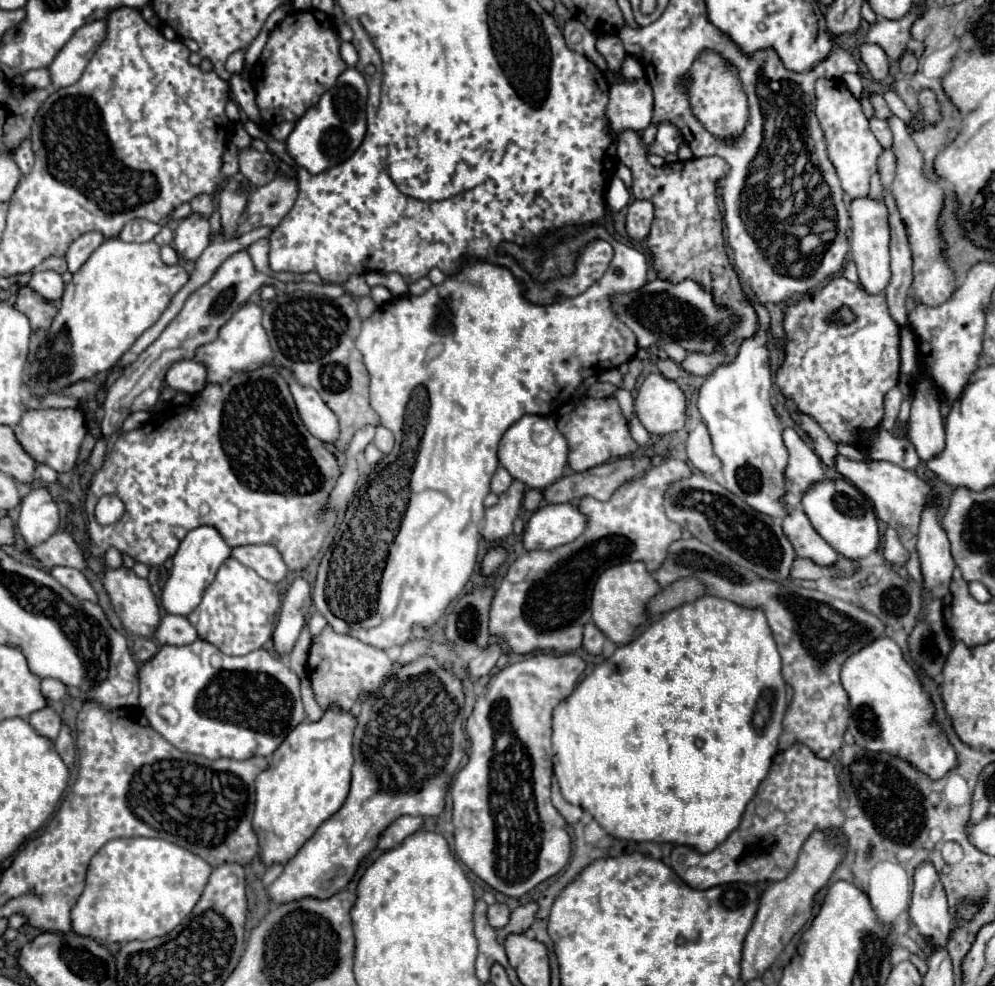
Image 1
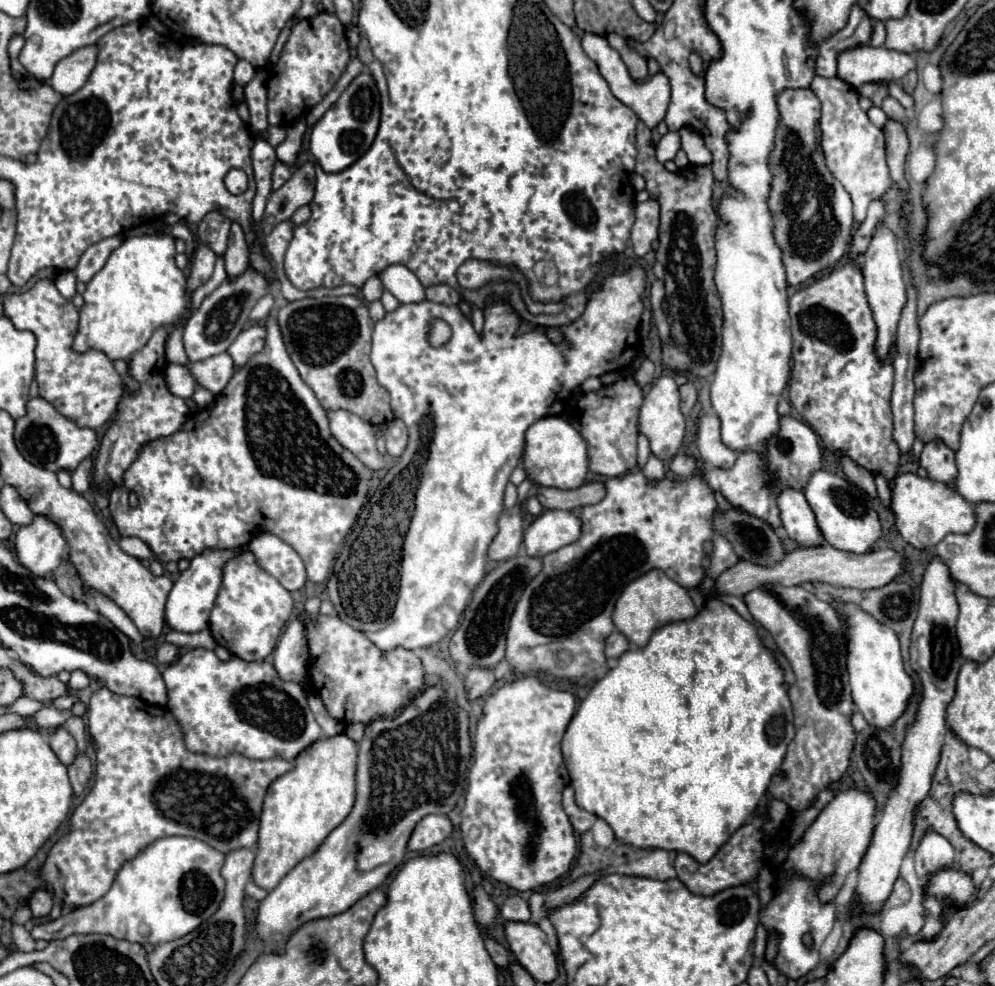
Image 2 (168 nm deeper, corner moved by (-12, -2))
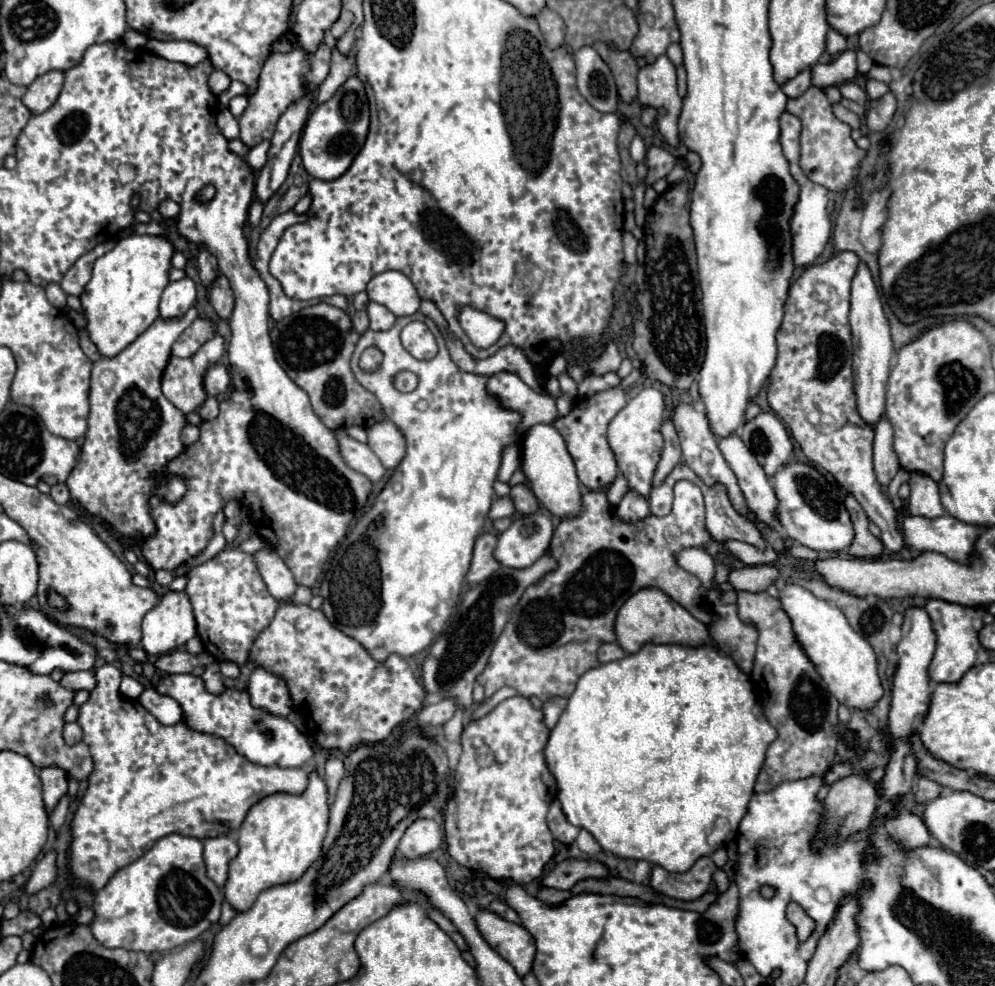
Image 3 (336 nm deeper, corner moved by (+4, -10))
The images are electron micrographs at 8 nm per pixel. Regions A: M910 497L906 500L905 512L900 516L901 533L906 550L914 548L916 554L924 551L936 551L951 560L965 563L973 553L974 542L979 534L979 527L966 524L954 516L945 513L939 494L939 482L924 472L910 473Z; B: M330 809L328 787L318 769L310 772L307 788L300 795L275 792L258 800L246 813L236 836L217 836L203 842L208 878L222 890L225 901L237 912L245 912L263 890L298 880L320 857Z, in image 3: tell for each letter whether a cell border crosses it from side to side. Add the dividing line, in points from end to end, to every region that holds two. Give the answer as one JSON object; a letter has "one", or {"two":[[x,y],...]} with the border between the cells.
{"A":{"two":[[905,512],[924,515],[928,518],[942,515],[944,512]]},"B":{"two":[[236,836],[237,854],[229,862],[227,879],[222,889]]}}

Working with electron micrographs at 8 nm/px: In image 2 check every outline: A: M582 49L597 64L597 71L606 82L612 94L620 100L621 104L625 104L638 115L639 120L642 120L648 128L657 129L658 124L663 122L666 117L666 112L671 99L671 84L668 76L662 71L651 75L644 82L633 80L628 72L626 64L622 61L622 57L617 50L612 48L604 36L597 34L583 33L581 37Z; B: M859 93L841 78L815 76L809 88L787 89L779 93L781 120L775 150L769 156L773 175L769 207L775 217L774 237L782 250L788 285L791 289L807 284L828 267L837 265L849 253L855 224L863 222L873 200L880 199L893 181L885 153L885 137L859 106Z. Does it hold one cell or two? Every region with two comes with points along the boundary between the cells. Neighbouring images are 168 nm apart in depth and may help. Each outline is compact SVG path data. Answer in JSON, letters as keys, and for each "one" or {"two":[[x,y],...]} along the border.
{"A":"one","B":{"two":[[809,87],[820,104],[818,132],[824,166],[849,195],[854,224]]}}

